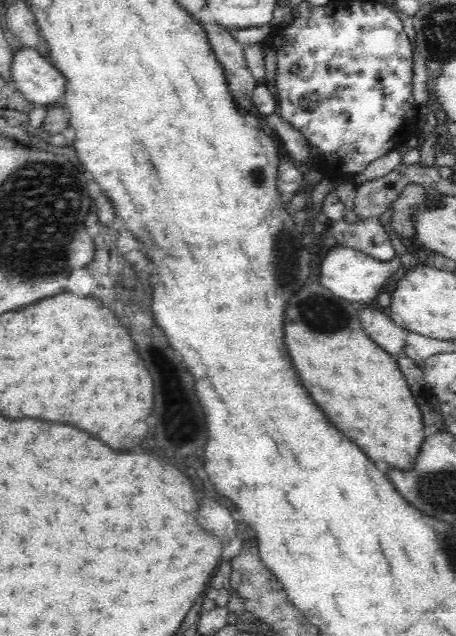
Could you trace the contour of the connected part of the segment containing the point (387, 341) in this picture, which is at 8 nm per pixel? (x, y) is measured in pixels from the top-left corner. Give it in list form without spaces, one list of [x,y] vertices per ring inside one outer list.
[[[375,307],[375,310],[365,308],[359,314],[361,316],[361,326],[373,339],[373,342],[383,347],[385,351],[389,351],[391,356],[398,352],[404,352],[406,330],[391,322],[389,316],[383,314],[382,309],[377,307]]]

